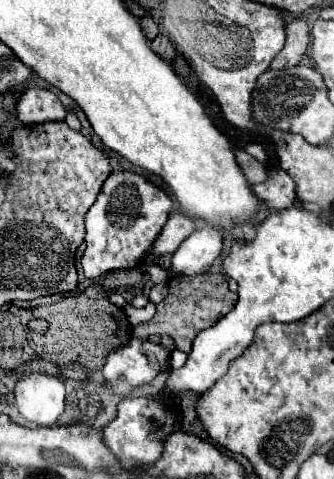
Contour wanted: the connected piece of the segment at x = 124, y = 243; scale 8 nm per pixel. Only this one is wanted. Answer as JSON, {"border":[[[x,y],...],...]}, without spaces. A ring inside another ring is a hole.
{"border":[[[122,171],[120,175],[110,175],[96,199],[96,203],[86,213],[86,251],[80,259],[84,275],[88,279],[96,279],[108,271],[114,269],[132,269],[142,263],[142,257],[148,253],[154,237],[160,233],[164,223],[168,221],[168,215],[172,211],[172,199],[162,187],[156,187],[154,183],[146,181],[138,173]]]}

